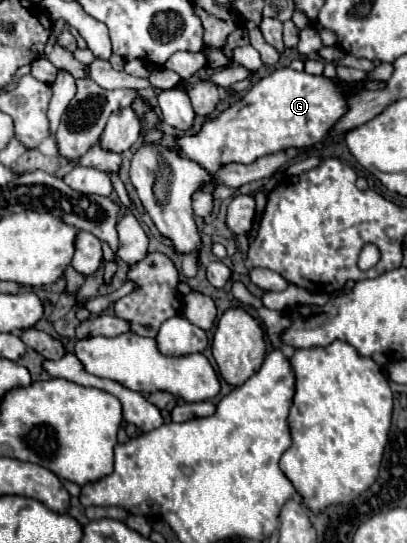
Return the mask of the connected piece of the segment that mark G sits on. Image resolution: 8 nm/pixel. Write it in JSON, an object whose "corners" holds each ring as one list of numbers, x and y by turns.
{"corners":[[290,67,276,69,254,83,236,103,224,109,218,117,206,119,198,133,176,137,178,151,200,163,206,171,216,173,228,163,254,163,258,157,288,149,288,147,314,147,328,141,328,131,346,113,346,89,352,83,340,87,324,75,298,73]]}

